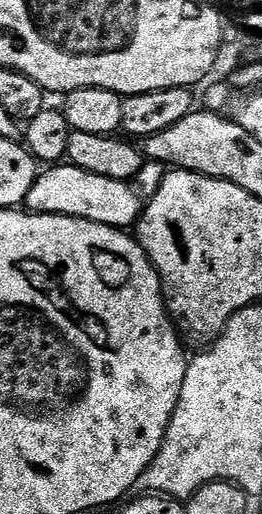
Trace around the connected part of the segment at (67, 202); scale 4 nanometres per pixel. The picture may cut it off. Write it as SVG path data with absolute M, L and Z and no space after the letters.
M70 162L44 167L36 175L25 201L26 211L29 212L72 216L120 230L130 229L130 224L131 227L138 225L144 207L144 201L128 181L101 178L101 174L89 174L89 170L81 170Z

